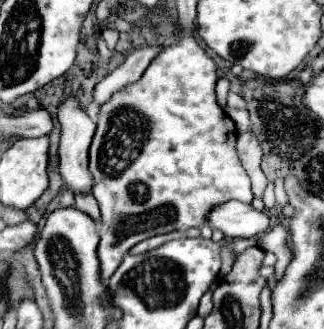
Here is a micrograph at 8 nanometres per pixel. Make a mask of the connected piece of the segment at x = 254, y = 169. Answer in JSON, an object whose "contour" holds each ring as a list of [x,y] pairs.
{"contour":[[[251,130],[249,132],[243,132],[243,134],[237,134],[237,154],[239,154],[239,160],[241,160],[243,168],[251,176],[253,194],[257,198],[261,198],[263,196],[263,190],[267,186],[267,178],[265,178],[265,174],[261,170],[263,152],[261,152],[259,140],[255,140],[255,134]]]}

